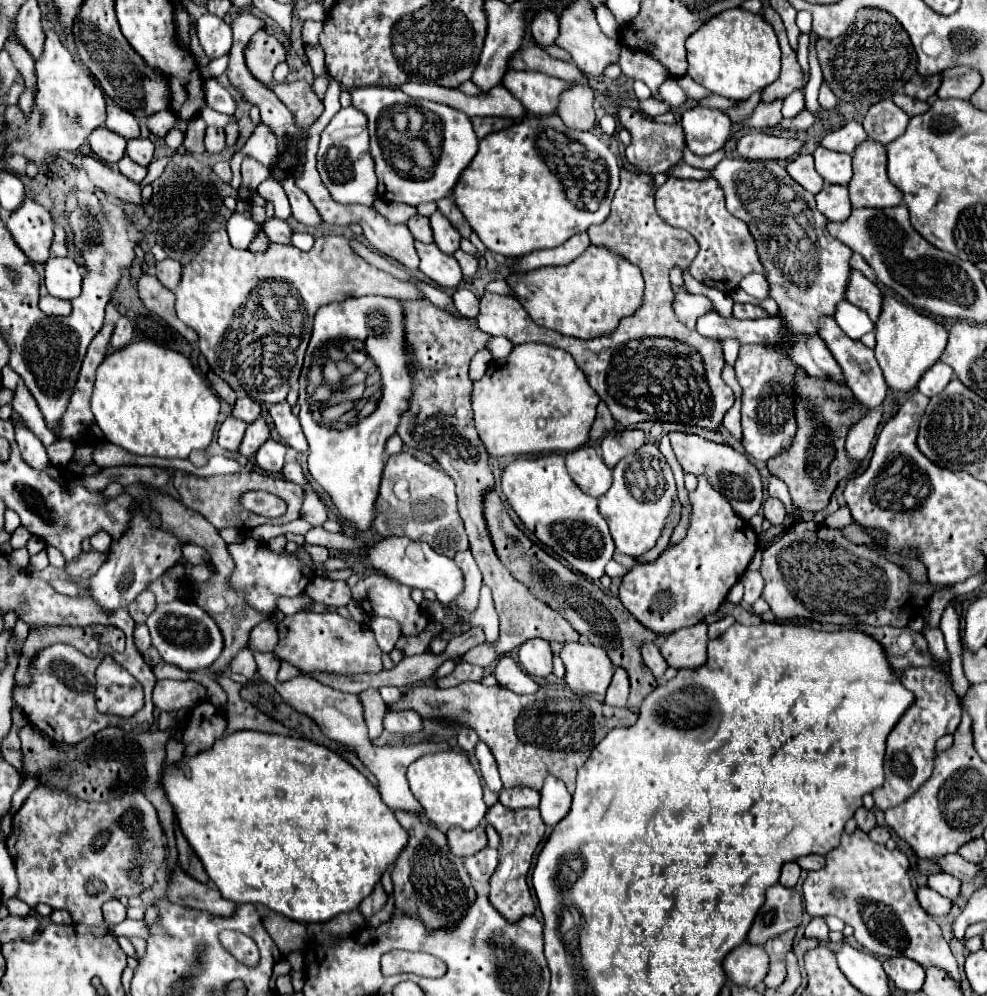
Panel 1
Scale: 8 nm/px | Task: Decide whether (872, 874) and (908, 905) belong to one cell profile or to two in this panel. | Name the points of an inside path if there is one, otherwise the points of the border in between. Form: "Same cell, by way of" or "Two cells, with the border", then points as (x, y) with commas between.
Same cell, by way of (885, 893), (901, 905)

